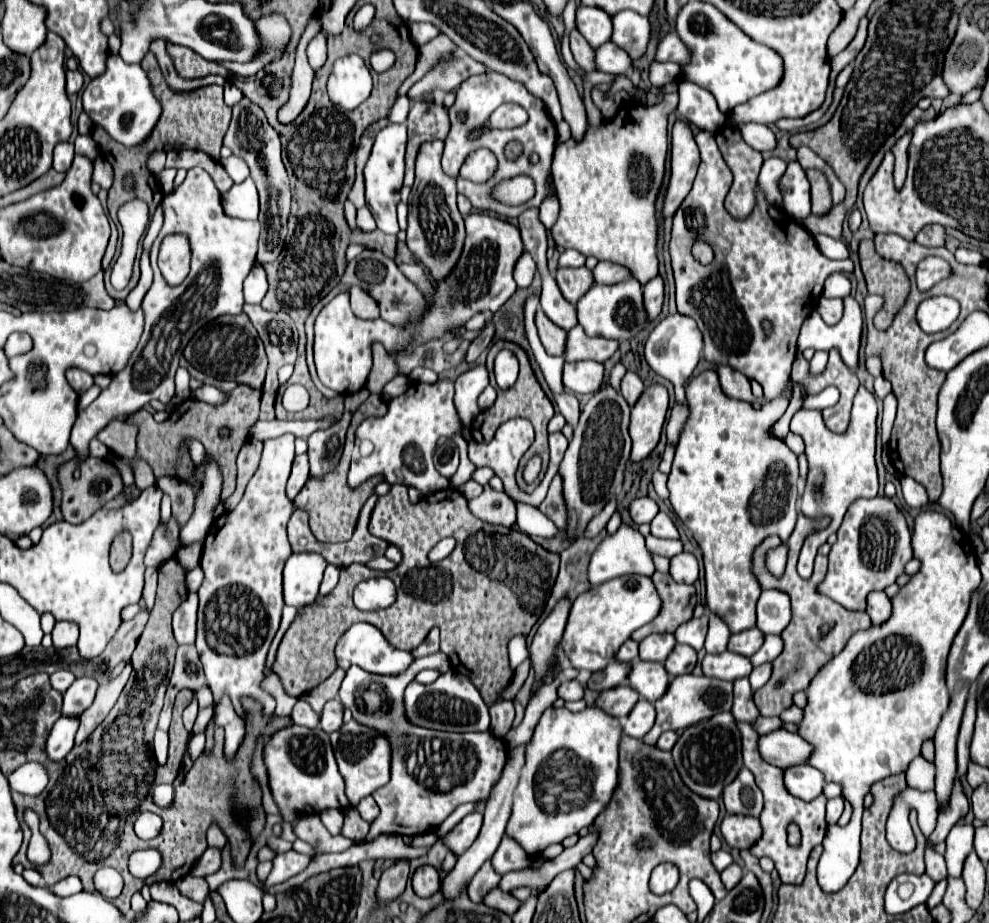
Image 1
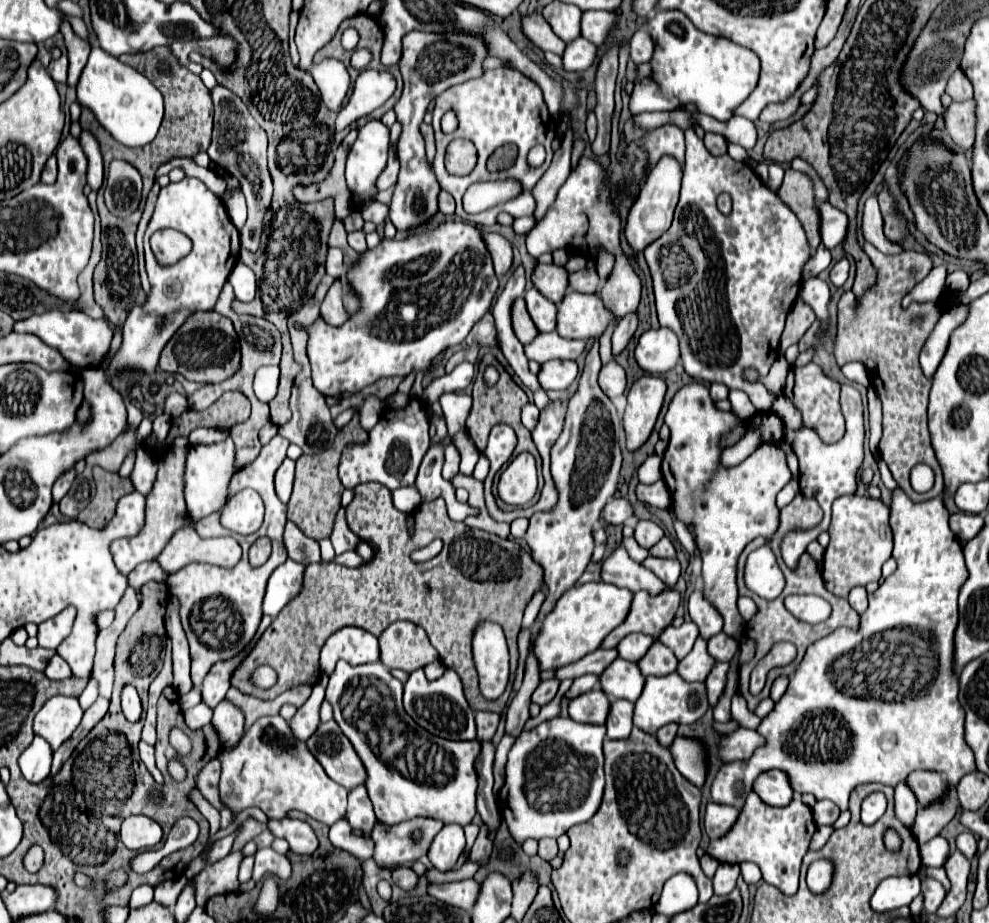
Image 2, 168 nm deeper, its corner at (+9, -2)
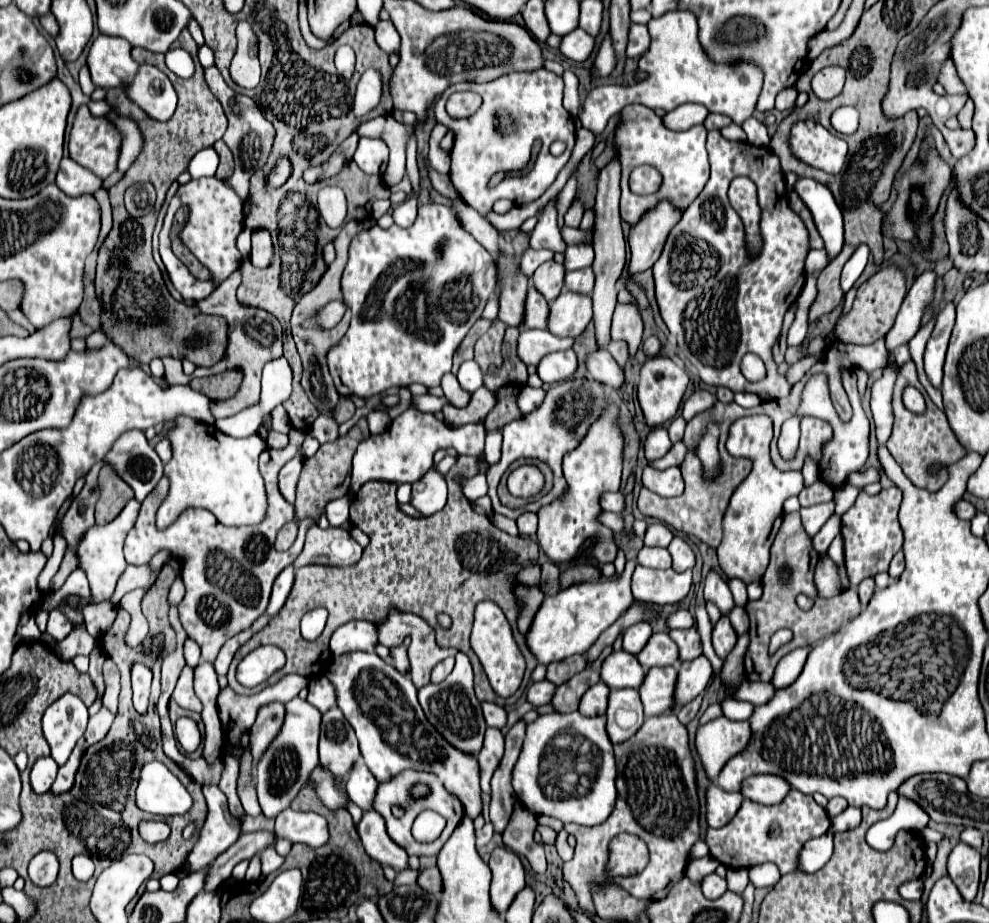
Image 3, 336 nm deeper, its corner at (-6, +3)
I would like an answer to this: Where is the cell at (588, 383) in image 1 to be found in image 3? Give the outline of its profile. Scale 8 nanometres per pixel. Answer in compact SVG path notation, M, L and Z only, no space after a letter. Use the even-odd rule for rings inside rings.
M572 349L550 353L538 363L538 375L548 385L568 381L576 373L576 369L578 369L578 357Z

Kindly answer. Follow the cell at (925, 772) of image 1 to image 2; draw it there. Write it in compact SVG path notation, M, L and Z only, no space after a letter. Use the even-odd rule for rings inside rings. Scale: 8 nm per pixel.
M901 782L895 788L895 816L901 820L903 826L911 828L917 814L917 800L913 800L913 794L905 782Z

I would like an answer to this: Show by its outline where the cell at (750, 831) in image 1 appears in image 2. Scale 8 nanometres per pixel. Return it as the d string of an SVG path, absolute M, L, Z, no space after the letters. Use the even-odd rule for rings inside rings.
M709 802L705 808L705 832L711 840L721 838L721 834L729 832L729 826L733 826L733 820L737 820L737 808Z

